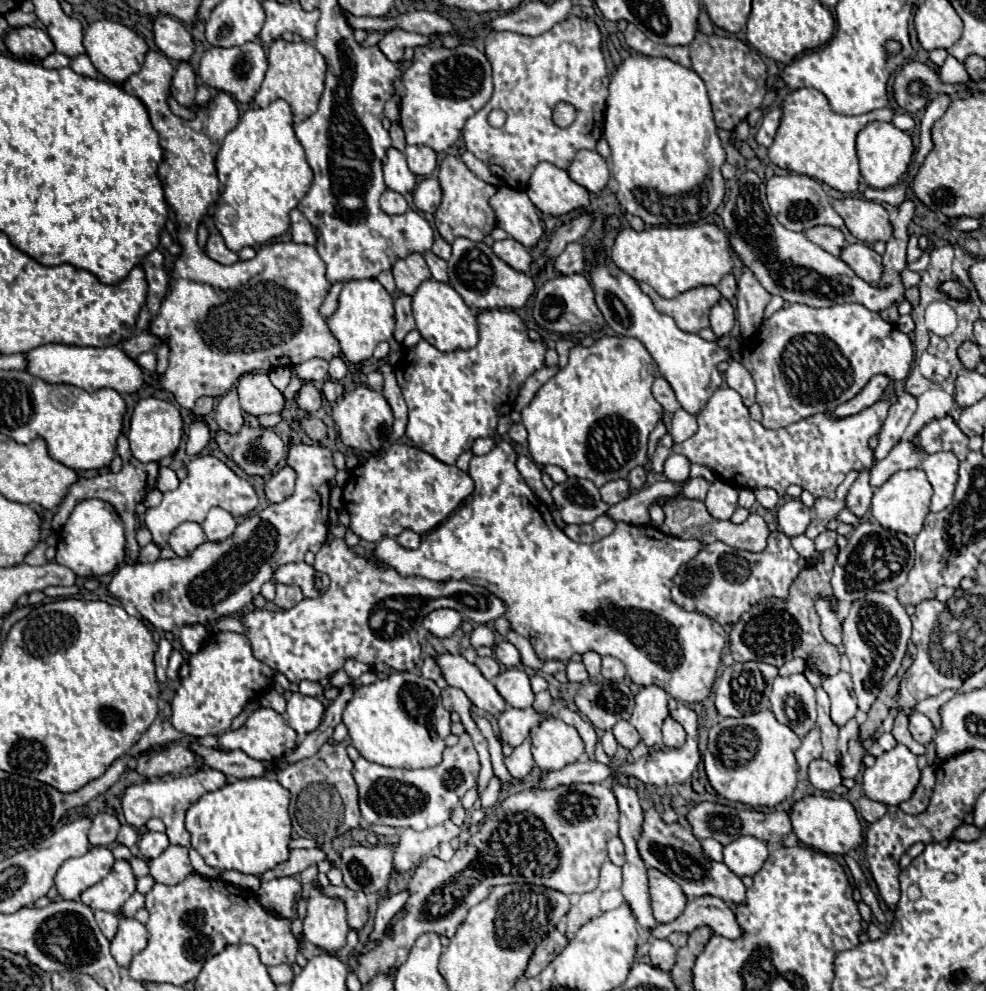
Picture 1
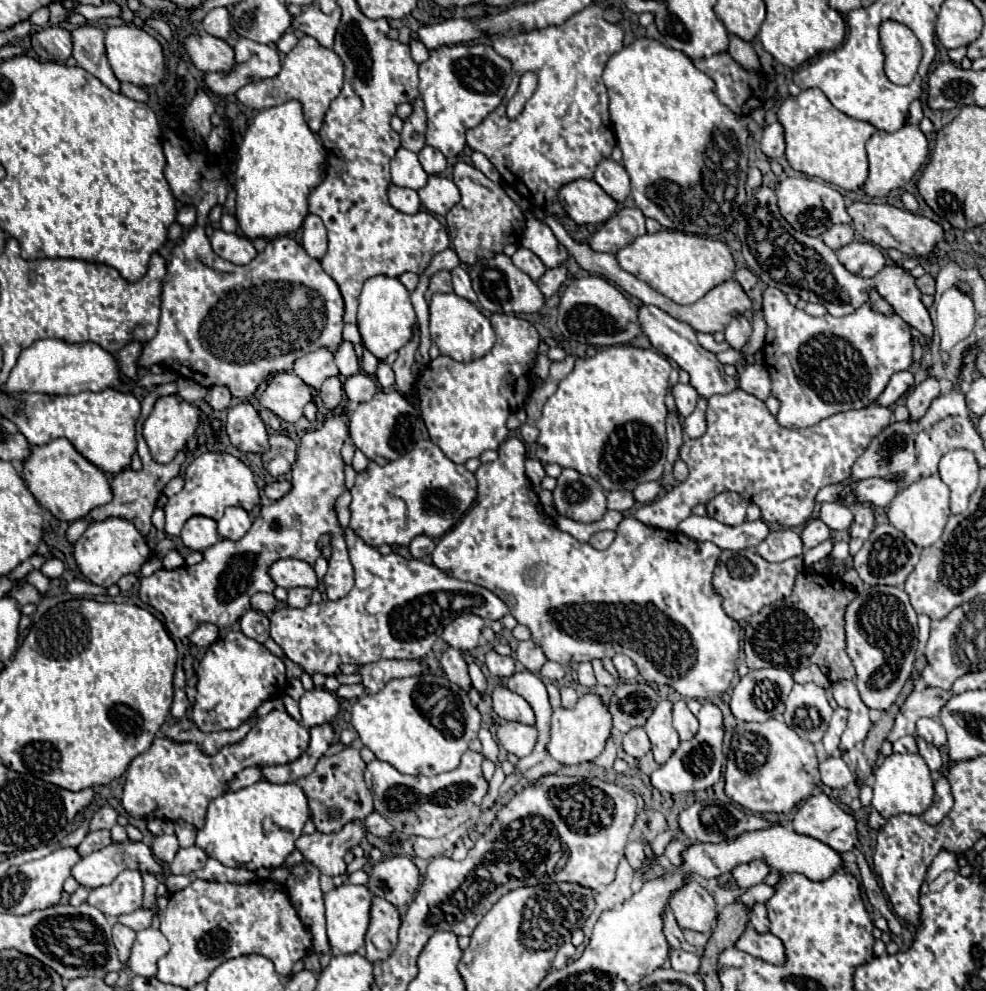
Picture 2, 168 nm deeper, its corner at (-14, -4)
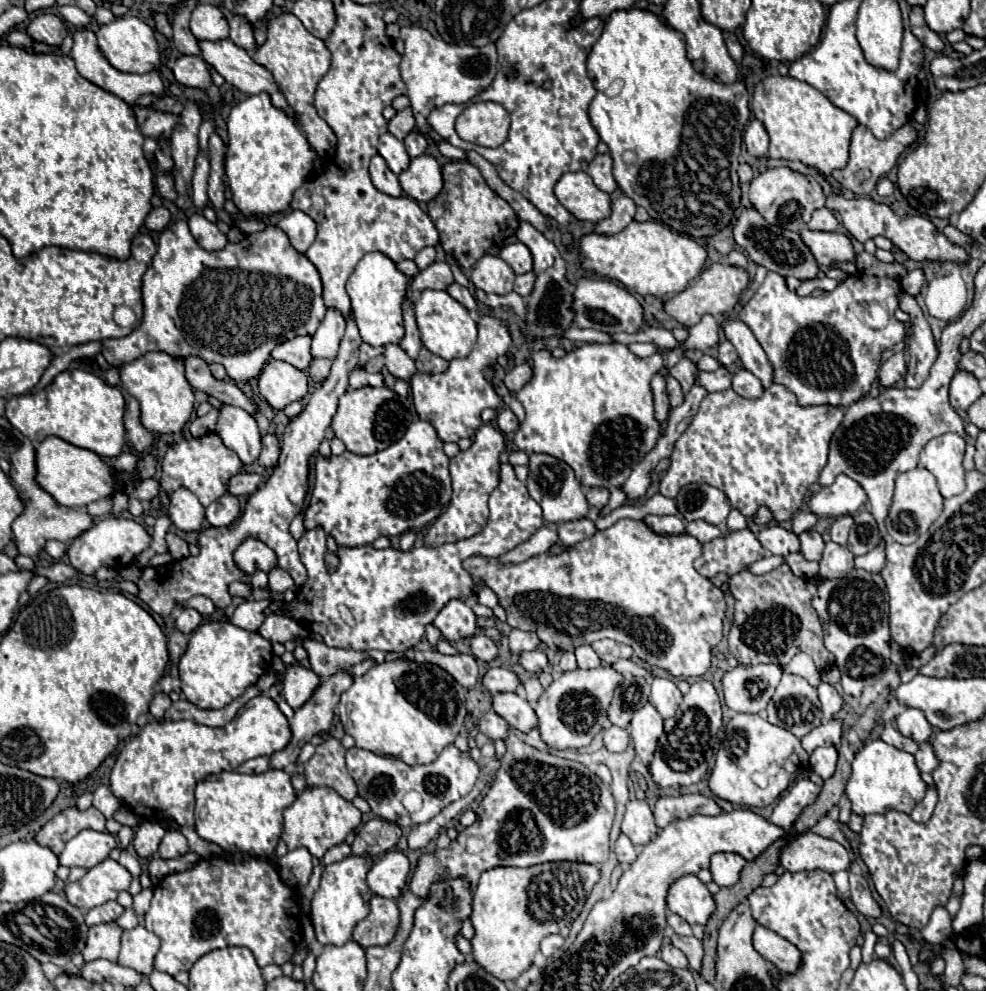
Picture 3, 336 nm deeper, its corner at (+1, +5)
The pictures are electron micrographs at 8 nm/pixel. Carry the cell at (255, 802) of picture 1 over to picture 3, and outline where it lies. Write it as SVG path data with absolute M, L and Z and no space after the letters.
M270 769L266 773L244 775L236 771L222 771L208 775L196 785L196 831L202 839L220 845L224 851L240 851L256 857L272 857L282 835L282 811L296 801L296 791L290 775L284 769Z

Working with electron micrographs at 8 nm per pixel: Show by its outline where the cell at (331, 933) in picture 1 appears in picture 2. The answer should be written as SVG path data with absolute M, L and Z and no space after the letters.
M341 884L339 888L325 894L325 916L327 916L327 936L335 954L353 954L363 946L363 938L369 926L371 892L365 886Z

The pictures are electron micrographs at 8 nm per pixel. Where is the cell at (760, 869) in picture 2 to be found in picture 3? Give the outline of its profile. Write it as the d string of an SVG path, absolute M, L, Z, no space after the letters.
M714 853L710 857L710 873L716 885L730 887L740 879L740 871L744 869L746 859L736 853Z

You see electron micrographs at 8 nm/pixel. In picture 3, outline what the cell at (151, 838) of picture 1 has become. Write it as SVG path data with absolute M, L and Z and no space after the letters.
M150 821L140 823L134 833L134 841L132 841L138 857L144 857L144 859L152 857L158 851L158 845L160 845L164 833L166 833L164 827L158 823L150 823Z

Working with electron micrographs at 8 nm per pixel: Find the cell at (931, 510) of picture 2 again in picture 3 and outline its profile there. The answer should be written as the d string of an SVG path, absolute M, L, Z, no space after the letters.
M916 467L912 471L900 473L896 479L896 491L894 491L894 501L886 519L886 529L888 535L902 545L914 543L924 531L928 531L928 527L938 519L940 511L944 507L944 499L936 487L936 477L924 469L924 467Z

